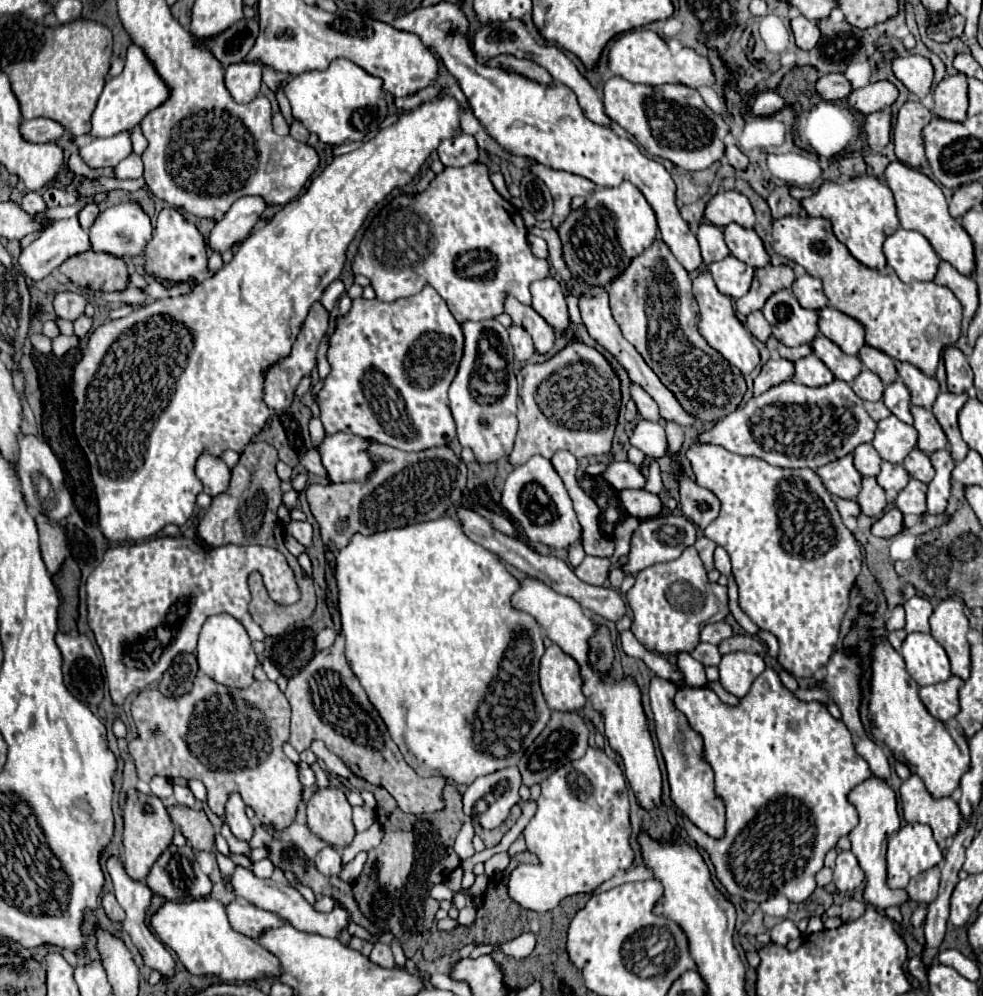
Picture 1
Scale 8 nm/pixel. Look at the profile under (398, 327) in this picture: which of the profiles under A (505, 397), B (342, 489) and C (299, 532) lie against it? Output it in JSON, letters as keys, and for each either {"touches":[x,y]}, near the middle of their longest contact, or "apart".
{"A":{"touches":[452,381]},"B":{"touches":[408,451]},"C":"apart"}

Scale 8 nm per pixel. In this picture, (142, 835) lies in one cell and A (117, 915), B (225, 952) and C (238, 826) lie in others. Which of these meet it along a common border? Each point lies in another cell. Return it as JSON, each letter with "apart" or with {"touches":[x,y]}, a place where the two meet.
{"A":"apart","B":"apart","C":"apart"}

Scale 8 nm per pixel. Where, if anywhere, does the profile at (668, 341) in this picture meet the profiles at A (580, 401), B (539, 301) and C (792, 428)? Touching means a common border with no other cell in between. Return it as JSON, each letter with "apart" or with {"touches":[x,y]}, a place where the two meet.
{"A":"apart","B":"apart","C":{"touches":[728,413]}}

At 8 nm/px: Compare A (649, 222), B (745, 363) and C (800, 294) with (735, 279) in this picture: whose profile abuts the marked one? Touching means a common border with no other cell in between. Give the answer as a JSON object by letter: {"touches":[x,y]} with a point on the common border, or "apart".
{"A":"apart","B":{"touches":[716,285]},"C":"apart"}

